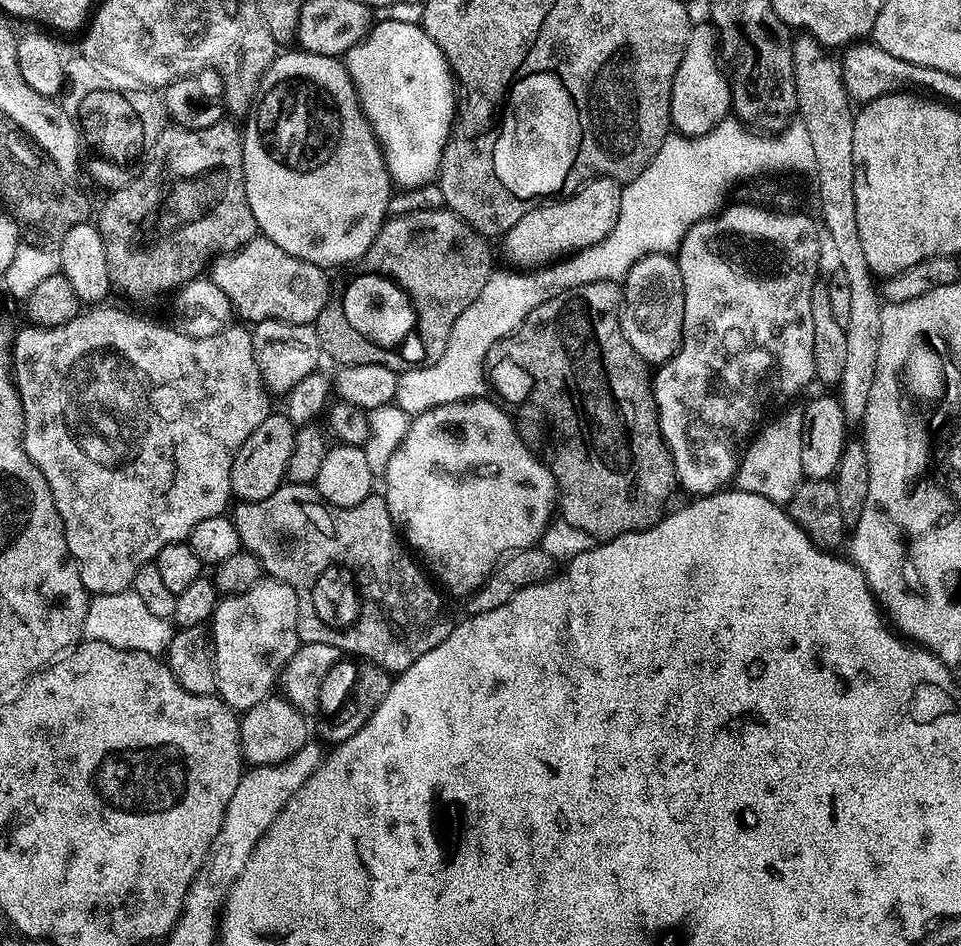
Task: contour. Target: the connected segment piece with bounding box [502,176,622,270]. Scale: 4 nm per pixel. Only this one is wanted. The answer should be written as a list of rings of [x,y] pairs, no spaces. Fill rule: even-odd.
[[[599,176],[596,180],[588,181],[584,187],[588,190],[588,196],[592,196],[592,200],[584,204],[584,208],[576,208],[573,195],[557,198],[530,210],[530,214],[523,216],[504,234],[502,238],[504,252],[514,263],[511,265],[520,270],[532,270],[567,254],[575,253],[581,248],[588,248],[611,234],[618,222],[622,206],[621,181],[612,180],[608,176]],[[596,192],[600,192],[600,204],[596,204]]]

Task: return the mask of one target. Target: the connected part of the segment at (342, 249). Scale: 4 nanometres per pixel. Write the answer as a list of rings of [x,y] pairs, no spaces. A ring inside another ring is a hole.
[[[303,50],[296,52],[281,51],[272,65],[266,70],[266,74],[260,79],[256,87],[256,99],[247,113],[248,125],[242,128],[242,158],[244,159],[244,189],[246,190],[246,202],[250,202],[250,210],[256,219],[256,227],[274,246],[282,246],[286,254],[294,258],[302,258],[306,262],[316,264],[325,270],[332,270],[337,266],[347,266],[355,263],[366,254],[366,250],[372,248],[374,238],[380,233],[388,212],[388,199],[394,193],[394,185],[388,177],[388,167],[384,161],[384,152],[376,141],[374,130],[366,118],[366,114],[360,105],[360,99],[356,93],[354,82],[350,74],[344,68],[343,59],[335,56],[323,56]]]

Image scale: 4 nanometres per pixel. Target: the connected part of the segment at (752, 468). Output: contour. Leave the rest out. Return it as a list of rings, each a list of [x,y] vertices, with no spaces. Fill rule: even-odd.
[[[803,411],[788,412],[759,439],[753,439],[743,453],[740,468],[736,472],[735,487],[742,492],[758,494],[770,498],[770,502],[784,506],[798,490],[801,480],[805,479],[802,470],[802,422]]]

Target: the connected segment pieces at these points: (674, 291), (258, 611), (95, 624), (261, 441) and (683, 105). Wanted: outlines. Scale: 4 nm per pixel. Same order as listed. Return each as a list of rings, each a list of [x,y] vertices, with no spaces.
[[[666,252],[646,254],[630,266],[622,281],[620,329],[649,366],[665,364],[680,348],[684,317],[684,287],[677,257]]]
[[[262,578],[242,594],[217,599],[210,621],[216,692],[237,713],[273,695],[286,662],[302,641],[298,634],[298,598],[286,582]]]
[[[129,590],[118,594],[92,596],[88,601],[82,636],[84,640],[106,642],[122,650],[138,650],[151,656],[160,656],[167,653],[173,631],[173,625],[169,621],[158,618],[158,614],[152,613],[143,604],[136,592]]]
[[[279,410],[273,411],[261,424],[254,429],[254,434],[242,442],[242,446],[234,454],[234,462],[230,470],[230,486],[232,495],[240,502],[262,502],[262,498],[270,498],[274,490],[278,490],[280,485],[285,483],[290,466],[290,454],[294,450],[294,438],[296,437],[297,425],[290,422],[290,418]]]
[[[708,22],[693,23],[692,33],[686,42],[686,50],[682,54],[682,62],[674,74],[674,86],[670,98],[672,128],[681,136],[689,138],[701,136],[709,132],[715,124],[721,124],[729,115],[731,107],[732,86],[718,59],[716,29]]]

